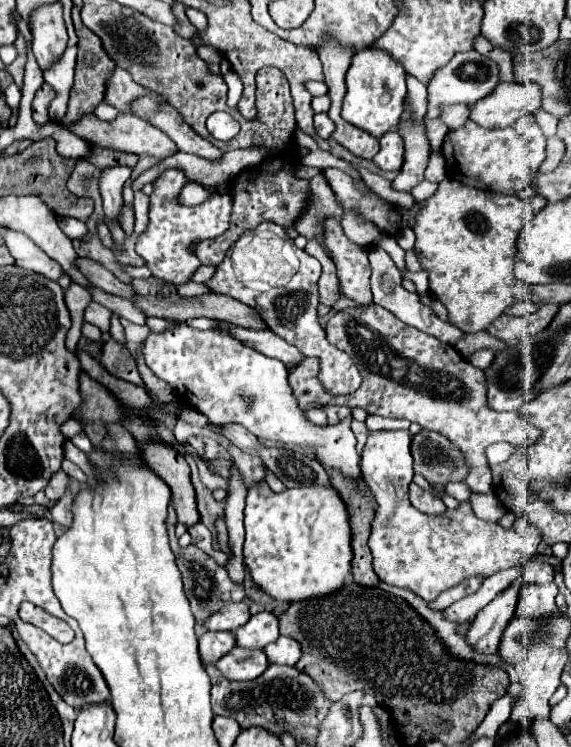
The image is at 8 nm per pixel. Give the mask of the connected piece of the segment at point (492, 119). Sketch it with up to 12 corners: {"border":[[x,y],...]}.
{"border":[[498,83],[468,105],[480,127],[508,127],[540,109],[540,85]]}

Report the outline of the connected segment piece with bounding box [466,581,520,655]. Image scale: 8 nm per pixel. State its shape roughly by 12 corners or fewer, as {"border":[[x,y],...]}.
{"border":[[518,581],[474,619],[466,641],[496,653],[504,625],[514,617]]}

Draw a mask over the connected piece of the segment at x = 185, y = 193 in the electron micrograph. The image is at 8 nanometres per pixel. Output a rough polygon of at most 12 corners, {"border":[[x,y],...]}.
{"border":[[186,183],[178,195],[180,205],[200,205],[216,189]]}

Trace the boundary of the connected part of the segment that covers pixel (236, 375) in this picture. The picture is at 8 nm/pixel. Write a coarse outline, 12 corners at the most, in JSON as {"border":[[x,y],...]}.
{"border":[[178,323],[142,355],[182,403],[362,477],[353,417],[312,425],[282,361]]}

